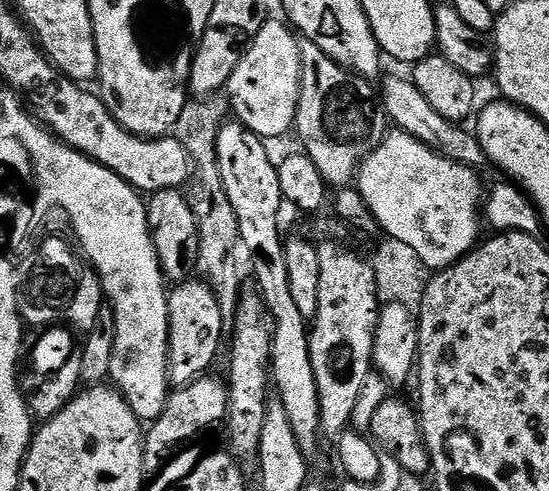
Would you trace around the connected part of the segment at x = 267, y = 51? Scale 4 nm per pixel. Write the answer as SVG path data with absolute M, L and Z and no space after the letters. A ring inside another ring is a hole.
M266 18L259 33L249 40L239 65L235 65L235 73L231 73L227 88L227 103L232 114L234 111L237 114L234 116L248 131L254 131L264 140L280 139L294 130L301 92L298 36L288 22L280 23L273 18Z

